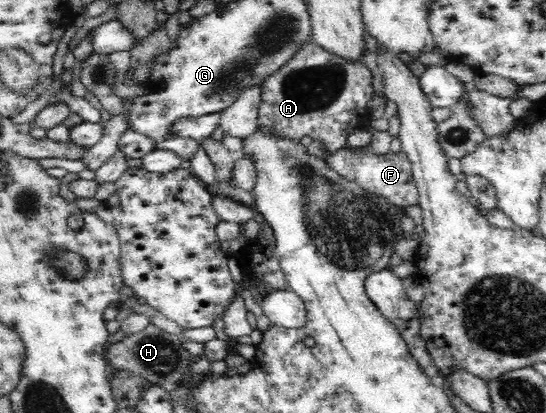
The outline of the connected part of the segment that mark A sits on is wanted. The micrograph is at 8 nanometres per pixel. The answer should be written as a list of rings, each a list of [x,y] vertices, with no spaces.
[[[311,41],[305,42],[277,72],[270,74],[262,82],[258,128],[269,128],[273,133],[277,133],[277,136],[295,141],[310,136],[313,141],[323,143],[325,151],[336,153],[340,148],[347,147],[349,134],[369,128],[369,120],[372,118],[367,104],[374,96],[372,78],[373,73],[365,63],[343,60]]]

